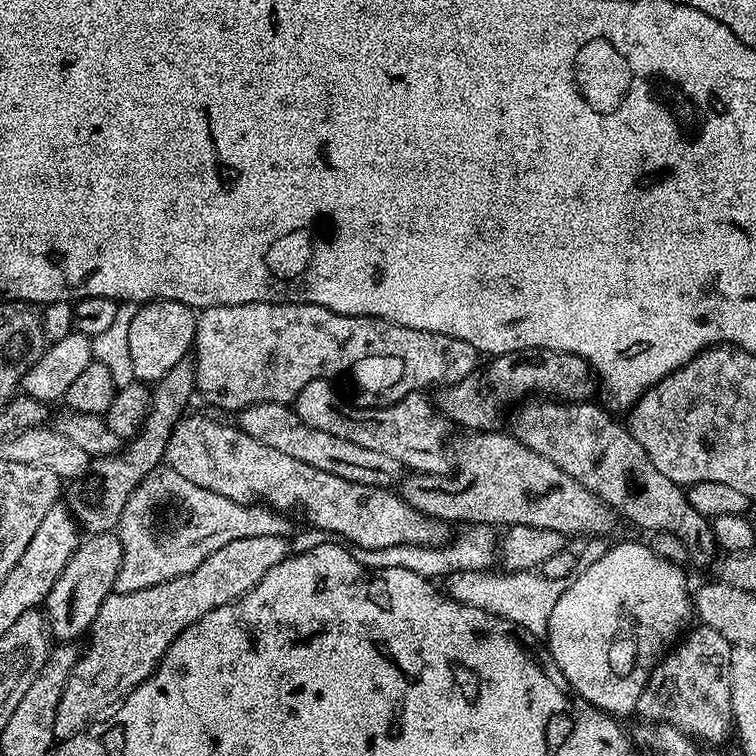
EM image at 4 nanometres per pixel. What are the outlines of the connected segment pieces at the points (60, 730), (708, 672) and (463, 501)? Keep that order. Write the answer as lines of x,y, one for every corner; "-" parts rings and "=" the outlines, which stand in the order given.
284,536
238,538
238,542
230,542
230,546
222,546
222,550
214,550
210,558
206,558
190,574
163,580
161,584
146,586
142,590
109,592
94,618
92,627
86,633
88,649
85,647
81,651
72,668
70,678
64,684
62,698
58,704
58,714
54,716
56,740
69,740
74,734
83,732
88,725
95,724
109,710
115,709
143,680
149,680
156,667
160,665
161,658
168,653
170,645
189,626
201,620
206,614
210,614
210,610
233,604
235,600
245,596
251,588
258,586
258,582
262,582
262,578
266,578
266,574
274,570
278,562
282,562
290,555
290,548
286,541
=
697,625
696,630
669,651
651,672
648,685
638,698
636,712
642,714
648,722
672,724
678,730
682,730
687,736
691,736
697,742
709,740
712,744
720,744
727,738
728,732
733,731
732,718
732,679
730,678
730,654
733,645
723,638
718,630
713,630
704,625
=
504,430
494,432
469,431
457,442
454,452
454,471
451,475
432,476
429,472
413,475
413,480
401,479
398,484
399,495
407,504
424,516
430,516
437,522
453,520
459,526
486,524
497,526
530,526
561,532
566,538
572,538
581,532
584,538
607,537
612,528
614,513
607,504
596,497
595,492
587,492
581,484
574,482
566,470
554,466
550,458
542,458
530,446
526,446
517,436

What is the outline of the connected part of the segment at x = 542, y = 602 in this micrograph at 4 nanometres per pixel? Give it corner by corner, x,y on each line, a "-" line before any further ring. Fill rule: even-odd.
532,570
526,572
497,572
490,574
491,571
454,571
451,575
445,577
444,590
452,600
460,601
463,604
472,605
478,609
484,609
487,612
494,613
496,616
505,617
516,625
519,629
526,629
530,633
540,636
547,635
550,616
554,612
554,606
558,599
565,593
568,582
564,579
550,579

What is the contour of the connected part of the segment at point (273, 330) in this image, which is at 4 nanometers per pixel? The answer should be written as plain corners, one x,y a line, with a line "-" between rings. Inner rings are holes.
254,302
253,304
239,304
238,306
214,306
213,308
203,309
203,311
201,311
196,317
196,343
194,345
196,392
199,393
199,395
204,395
214,407
225,408
226,411
232,412
232,414
239,413
241,408
245,408
251,404
257,404
258,402
278,402
279,404
291,405
296,399
296,394
302,390
302,386
306,386
306,382
312,382
314,380
331,380
333,382
341,382
340,380
353,380
353,382
356,383
356,388
358,391
365,392
365,394
368,396
377,396
377,398
380,399
377,401
395,402
402,399
403,396
410,396
419,393
421,390
428,390
424,388
432,388
435,386
435,384
440,384
439,386
457,384
462,380
462,378
469,376
471,372
477,371
481,360
481,353
477,352
474,346
470,346
470,342
462,342
462,338
454,338
453,336
438,334
437,332
431,332
430,330
414,330
413,328
407,328
406,326
395,324
389,320
380,320
376,316
347,316
346,314
338,314
334,310
326,310
326,306
318,306
317,304
267,304
266,302

